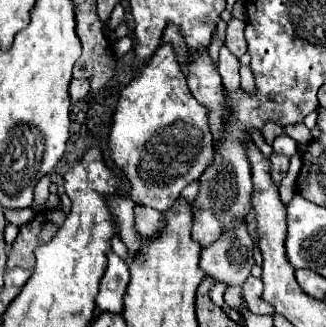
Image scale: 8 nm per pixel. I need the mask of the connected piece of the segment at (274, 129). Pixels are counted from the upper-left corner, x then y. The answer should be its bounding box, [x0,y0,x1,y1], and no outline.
[262,122,285,145]

